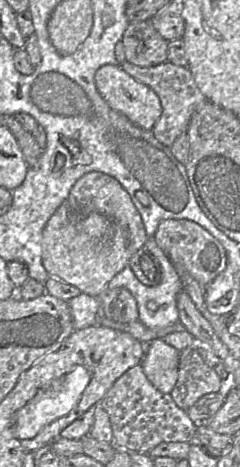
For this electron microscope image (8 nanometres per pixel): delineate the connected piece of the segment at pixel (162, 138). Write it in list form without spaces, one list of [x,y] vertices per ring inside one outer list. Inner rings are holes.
[[[126,61],[119,66],[135,80],[145,84],[158,95],[162,114],[151,130],[160,143],[171,147],[175,140],[188,130],[193,113],[206,100],[195,83],[191,71],[188,67],[177,66],[169,62],[151,67],[140,67]]]

